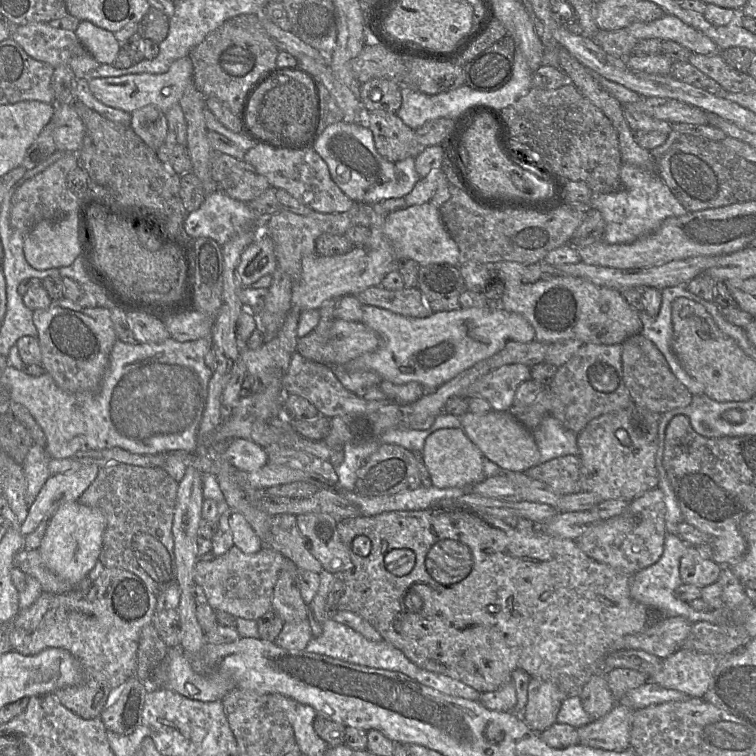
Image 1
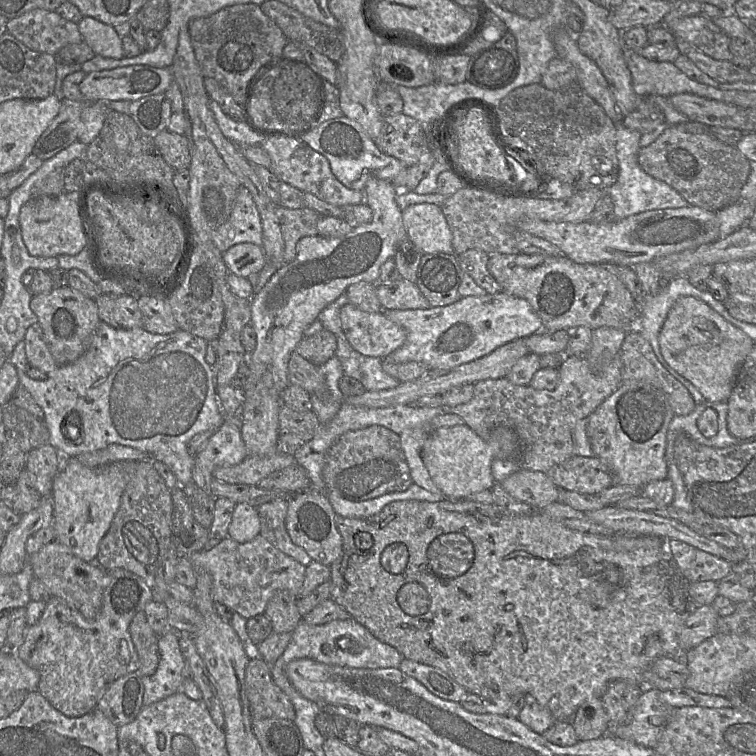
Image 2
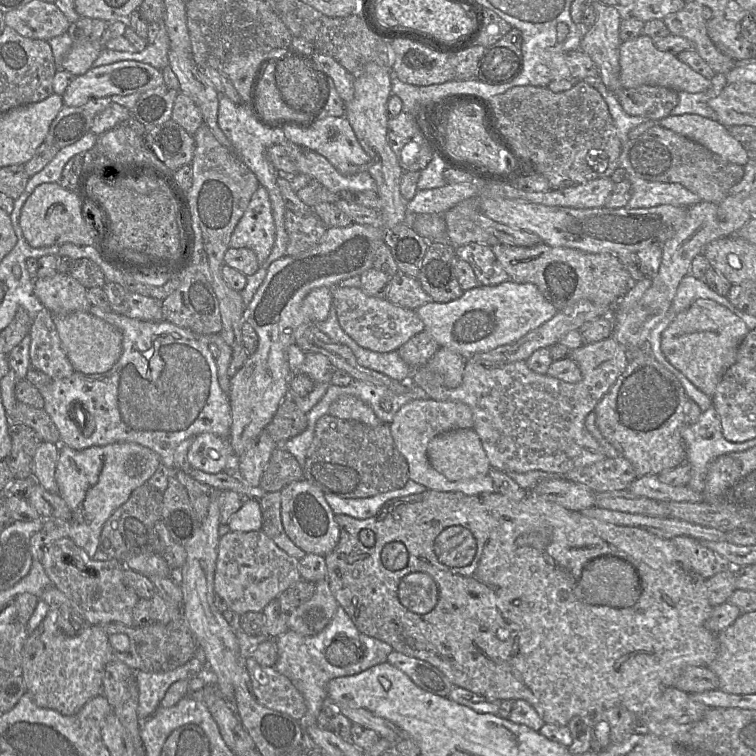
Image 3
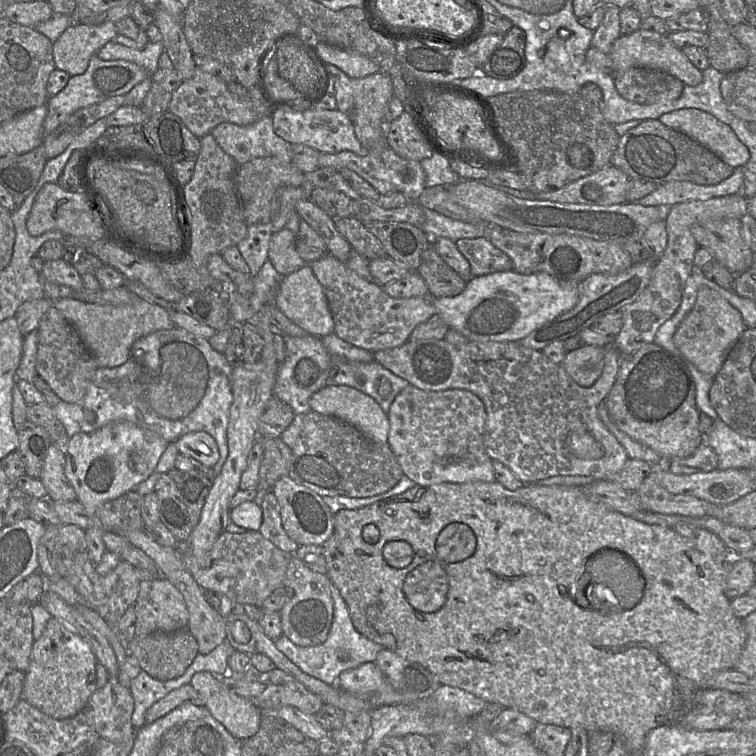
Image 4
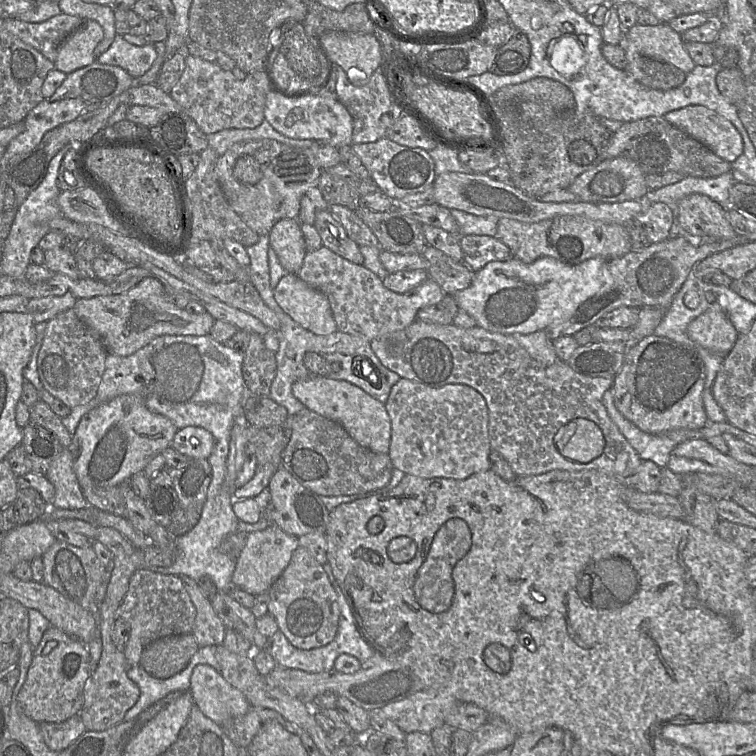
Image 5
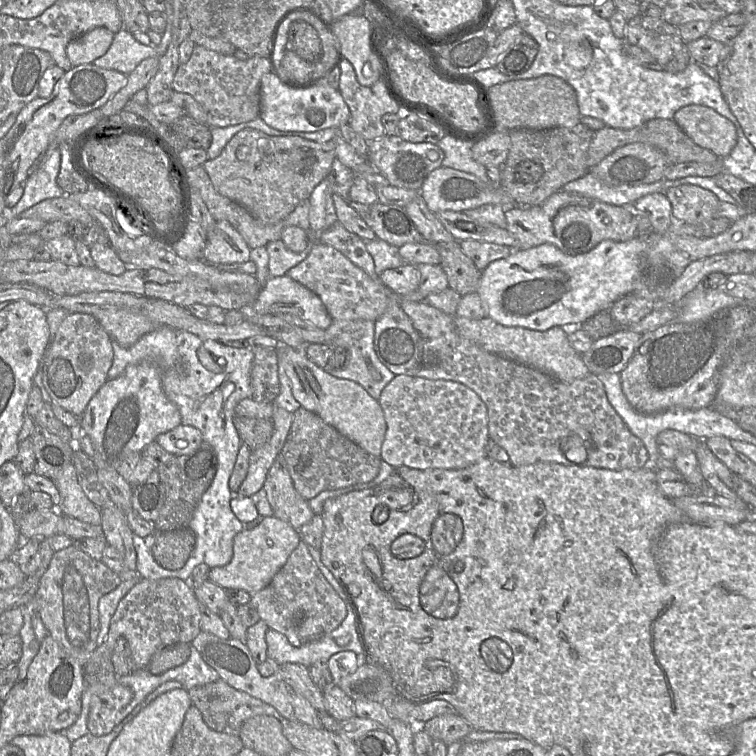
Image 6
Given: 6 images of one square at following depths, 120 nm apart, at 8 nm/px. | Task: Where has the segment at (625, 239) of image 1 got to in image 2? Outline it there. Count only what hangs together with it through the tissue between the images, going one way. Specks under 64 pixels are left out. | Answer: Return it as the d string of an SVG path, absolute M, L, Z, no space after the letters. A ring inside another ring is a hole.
M623 122L615 124L616 151L619 163L619 173L616 183L604 194L611 197L614 203L616 220L651 210L676 209L688 207L689 203L671 186L645 173L638 164L638 152L641 148L641 133L626 128Z

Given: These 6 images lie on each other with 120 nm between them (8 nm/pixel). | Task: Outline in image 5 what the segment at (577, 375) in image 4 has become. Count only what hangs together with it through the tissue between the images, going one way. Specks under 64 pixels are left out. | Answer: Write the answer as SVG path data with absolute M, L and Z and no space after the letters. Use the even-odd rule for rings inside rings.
M623 341L579 346L566 362L575 372L590 377L614 377L621 369L628 345Z

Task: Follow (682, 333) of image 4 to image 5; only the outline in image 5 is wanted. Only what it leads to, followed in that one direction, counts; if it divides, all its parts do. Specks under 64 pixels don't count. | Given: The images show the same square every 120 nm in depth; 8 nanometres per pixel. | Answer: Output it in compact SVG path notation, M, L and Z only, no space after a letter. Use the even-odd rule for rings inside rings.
M715 302L689 323L687 334L693 343L720 356L727 356L738 338L727 314Z

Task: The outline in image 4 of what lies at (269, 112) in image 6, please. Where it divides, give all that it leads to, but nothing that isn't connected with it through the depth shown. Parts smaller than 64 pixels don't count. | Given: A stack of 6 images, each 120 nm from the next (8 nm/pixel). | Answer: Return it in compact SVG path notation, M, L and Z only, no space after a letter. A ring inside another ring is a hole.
M280 107L272 111L271 116L275 134L291 144L304 144L329 154L351 151L363 156L368 153L357 139L352 121L339 109L325 110L313 107L296 110L292 107Z

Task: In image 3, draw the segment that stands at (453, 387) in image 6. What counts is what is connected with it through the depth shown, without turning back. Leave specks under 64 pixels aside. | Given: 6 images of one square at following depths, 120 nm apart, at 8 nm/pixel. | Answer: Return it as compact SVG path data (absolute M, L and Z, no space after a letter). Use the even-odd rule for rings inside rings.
M414 399L404 404L395 413L389 426L395 445L408 464L409 479L412 481L425 486L427 490L461 492L468 496L495 492L495 486L490 475L452 482L438 473L430 465L427 457L427 447L433 438L452 430L473 428L472 411L468 405L458 401Z

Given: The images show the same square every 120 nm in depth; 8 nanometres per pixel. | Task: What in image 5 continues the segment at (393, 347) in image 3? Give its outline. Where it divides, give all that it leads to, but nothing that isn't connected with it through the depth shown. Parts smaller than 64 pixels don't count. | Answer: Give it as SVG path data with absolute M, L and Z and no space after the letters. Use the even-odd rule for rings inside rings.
M323 245L305 253L296 275L327 297L337 330L367 341L405 329L417 319L420 309L440 302L446 294L430 277L407 292L393 292L372 271L344 259Z

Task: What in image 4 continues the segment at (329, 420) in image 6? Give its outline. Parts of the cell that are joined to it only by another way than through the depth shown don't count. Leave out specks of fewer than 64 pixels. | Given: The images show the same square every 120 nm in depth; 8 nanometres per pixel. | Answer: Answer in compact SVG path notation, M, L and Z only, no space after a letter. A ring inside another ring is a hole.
M326 385L311 395L309 406L312 411L337 417L353 425L375 443L388 443L390 424L387 415L373 398L353 387Z

